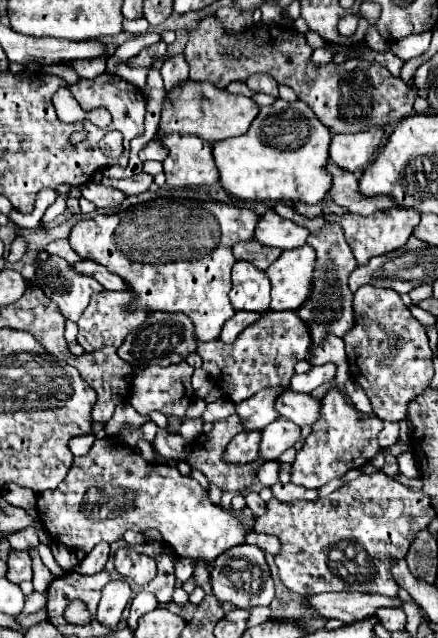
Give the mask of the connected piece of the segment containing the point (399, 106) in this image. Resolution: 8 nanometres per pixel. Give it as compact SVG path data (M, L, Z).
M207 16L189 36L185 60L191 68L189 80L211 82L217 88L225 88L235 80L245 82L253 74L269 74L277 84L293 88L297 98L303 100L333 134L355 134L375 126L387 126L413 112L415 94L409 94L407 84L401 78L391 76L381 64L351 58L341 66L315 66L309 60L311 52L313 48L305 42L303 34L291 26L255 24L239 36L229 36L213 16Z

